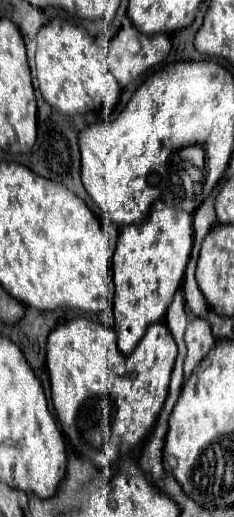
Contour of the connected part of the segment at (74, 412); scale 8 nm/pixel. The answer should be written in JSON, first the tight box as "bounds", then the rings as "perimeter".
{"bounds":[46,318,178,466],"perimeter":[[[74,318],[56,326],[48,336],[46,368],[50,374],[52,398],[58,420],[74,450],[100,466],[110,466],[120,454],[126,454],[136,444],[140,444],[154,428],[154,422],[164,406],[176,356],[178,356],[176,342],[162,322],[150,324],[148,332],[132,350],[132,354],[122,354],[116,346],[114,330],[102,326],[100,322],[88,318]]]}

